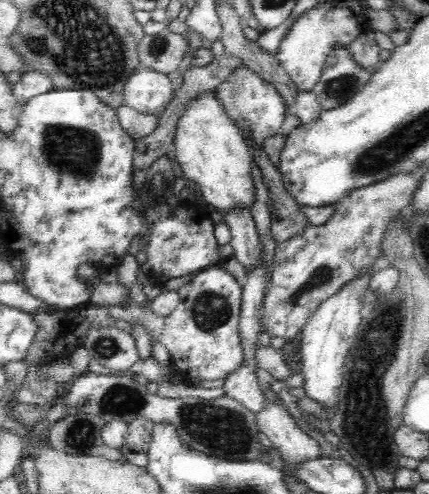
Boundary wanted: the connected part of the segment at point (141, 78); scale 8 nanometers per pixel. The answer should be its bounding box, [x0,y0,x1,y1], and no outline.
[123,66,173,116]

